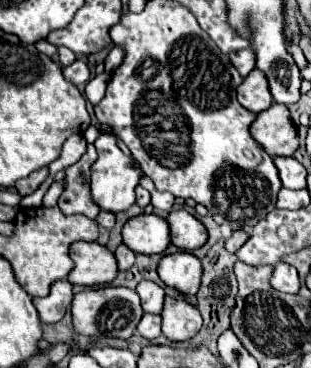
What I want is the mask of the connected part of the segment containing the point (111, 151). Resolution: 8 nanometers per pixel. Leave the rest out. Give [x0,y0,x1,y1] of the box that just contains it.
[91,134,143,214]

